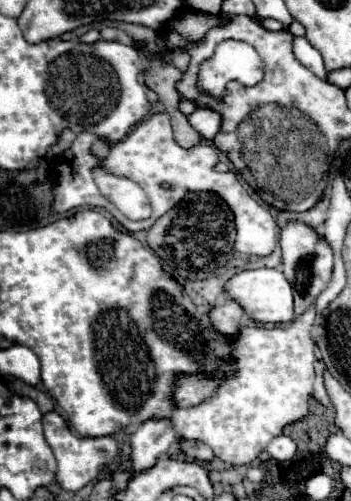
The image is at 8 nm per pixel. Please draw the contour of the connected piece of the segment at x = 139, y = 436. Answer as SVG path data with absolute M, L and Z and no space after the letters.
M159 417L159 419L143 421L137 427L137 431L131 435L133 469L141 471L153 467L157 457L165 453L175 441L179 441L179 437L167 419Z

